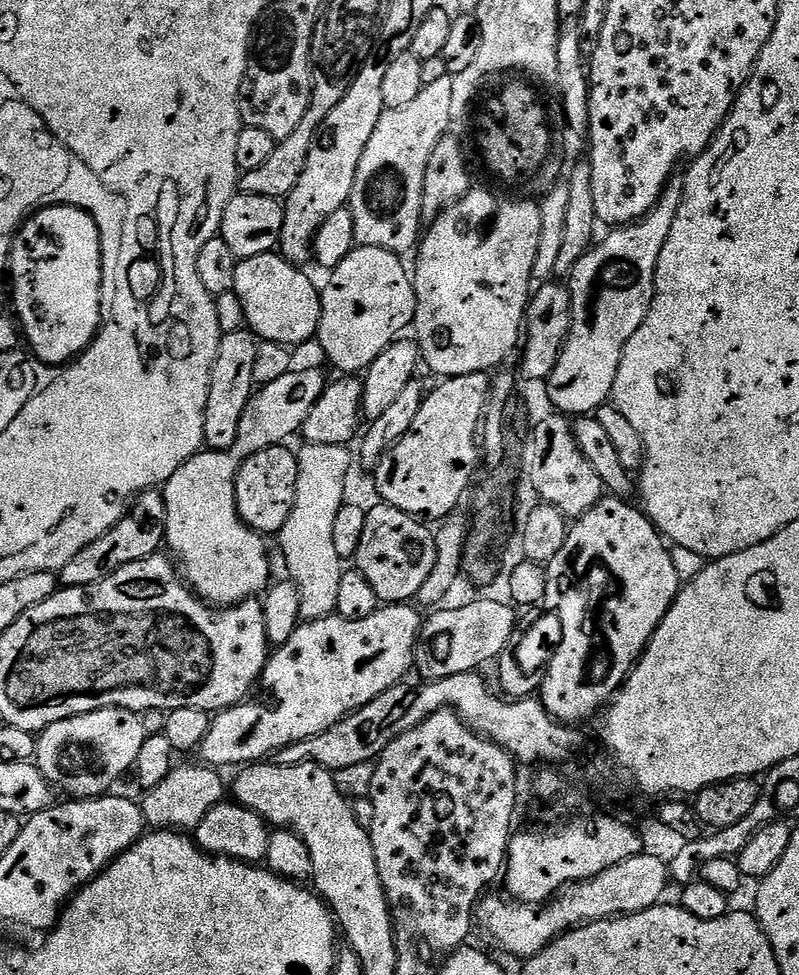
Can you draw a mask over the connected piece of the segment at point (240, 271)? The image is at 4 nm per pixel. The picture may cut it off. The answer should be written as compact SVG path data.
M275 251L237 263L234 292L242 302L242 310L246 310L245 325L261 341L297 346L317 339L322 318L321 289L304 271Z

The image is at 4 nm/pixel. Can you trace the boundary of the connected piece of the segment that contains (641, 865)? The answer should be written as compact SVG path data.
M641 854L634 858L626 858L626 862L618 862L618 866L610 866L610 870L602 870L593 880L580 880L576 884L568 884L560 889L547 904L521 904L519 900L505 898L503 895L488 894L476 906L475 923L484 927L484 932L504 952L512 956L527 958L536 956L550 942L573 928L581 928L584 924L593 924L596 920L610 920L614 916L626 916L629 912L641 912L652 908L665 899L664 891L670 885L670 868L656 856Z

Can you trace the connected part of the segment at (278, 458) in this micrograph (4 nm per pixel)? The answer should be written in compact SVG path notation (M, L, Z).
M288 446L258 450L244 460L236 479L238 514L255 532L279 534L294 510L294 502L302 488L302 464L296 461Z

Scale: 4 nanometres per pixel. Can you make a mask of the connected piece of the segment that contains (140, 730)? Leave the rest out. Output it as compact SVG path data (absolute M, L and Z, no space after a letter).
M103 708L90 714L54 722L49 728L44 729L36 740L34 763L53 789L60 791L61 788L66 794L65 797L73 800L92 800L95 796L111 793L115 789L112 787L123 778L124 772L133 771L144 740L144 727L137 713L125 708Z

